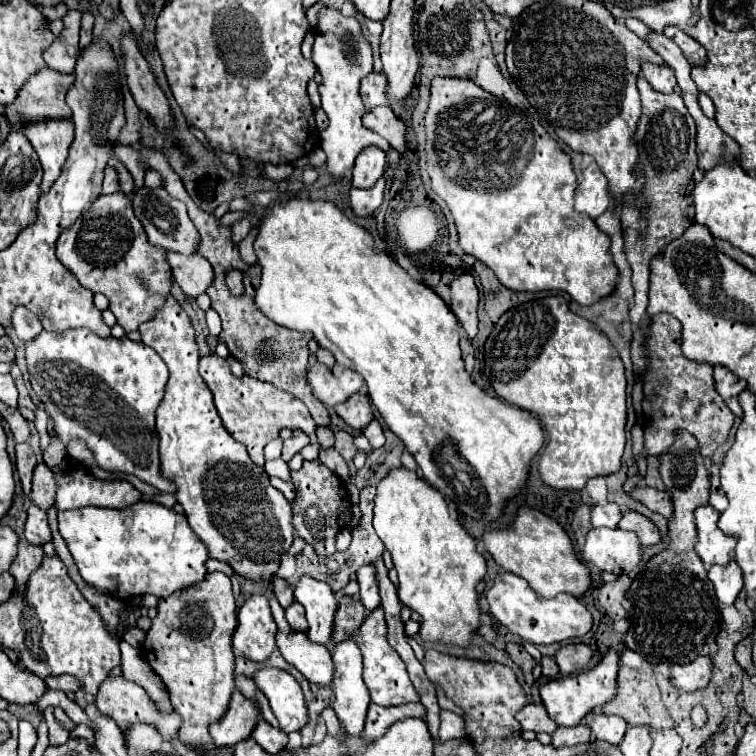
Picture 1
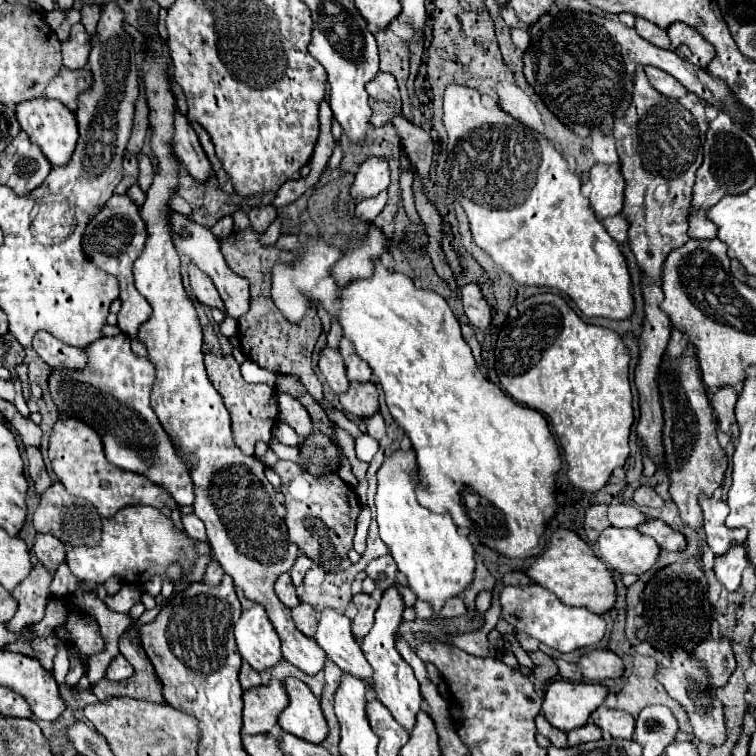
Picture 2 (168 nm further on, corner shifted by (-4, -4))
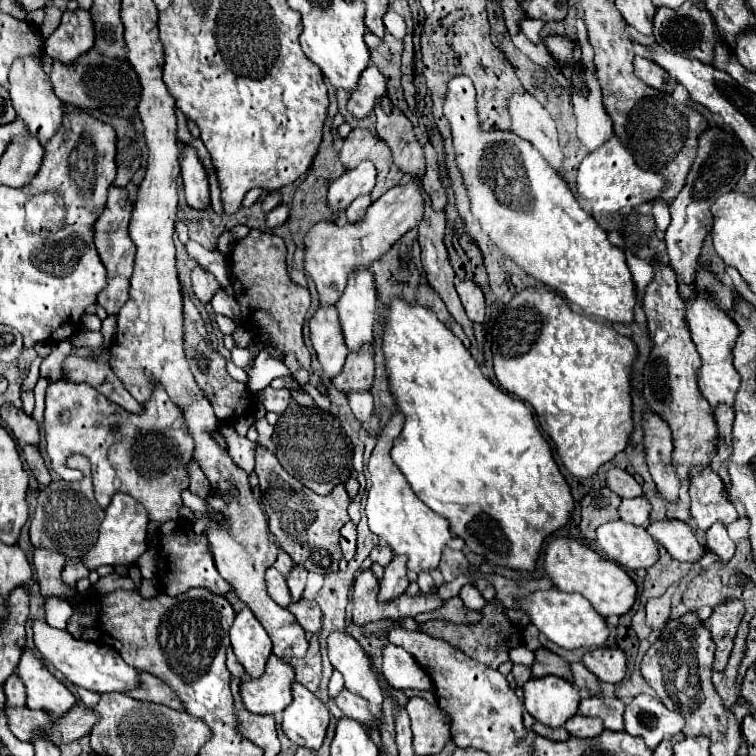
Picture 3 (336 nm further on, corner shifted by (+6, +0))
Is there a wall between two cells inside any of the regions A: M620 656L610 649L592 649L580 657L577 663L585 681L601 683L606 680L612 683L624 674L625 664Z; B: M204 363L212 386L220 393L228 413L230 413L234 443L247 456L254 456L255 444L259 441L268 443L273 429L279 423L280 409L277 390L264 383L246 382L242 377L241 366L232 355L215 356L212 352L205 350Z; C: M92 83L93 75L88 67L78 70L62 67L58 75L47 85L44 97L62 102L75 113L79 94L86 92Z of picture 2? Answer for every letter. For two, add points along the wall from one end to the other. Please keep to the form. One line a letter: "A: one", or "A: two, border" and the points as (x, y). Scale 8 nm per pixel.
A: one
B: one
C: one

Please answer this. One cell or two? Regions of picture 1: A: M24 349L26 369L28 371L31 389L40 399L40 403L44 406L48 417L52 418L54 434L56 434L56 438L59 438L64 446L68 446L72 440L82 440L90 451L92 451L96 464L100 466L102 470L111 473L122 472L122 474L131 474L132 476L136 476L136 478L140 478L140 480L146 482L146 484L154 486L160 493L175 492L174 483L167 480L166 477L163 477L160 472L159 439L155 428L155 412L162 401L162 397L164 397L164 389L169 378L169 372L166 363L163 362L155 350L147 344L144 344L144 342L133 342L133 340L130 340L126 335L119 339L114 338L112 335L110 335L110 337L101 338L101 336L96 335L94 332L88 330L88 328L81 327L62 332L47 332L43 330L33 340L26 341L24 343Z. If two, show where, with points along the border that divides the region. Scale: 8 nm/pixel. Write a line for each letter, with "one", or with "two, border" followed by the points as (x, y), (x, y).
A: one

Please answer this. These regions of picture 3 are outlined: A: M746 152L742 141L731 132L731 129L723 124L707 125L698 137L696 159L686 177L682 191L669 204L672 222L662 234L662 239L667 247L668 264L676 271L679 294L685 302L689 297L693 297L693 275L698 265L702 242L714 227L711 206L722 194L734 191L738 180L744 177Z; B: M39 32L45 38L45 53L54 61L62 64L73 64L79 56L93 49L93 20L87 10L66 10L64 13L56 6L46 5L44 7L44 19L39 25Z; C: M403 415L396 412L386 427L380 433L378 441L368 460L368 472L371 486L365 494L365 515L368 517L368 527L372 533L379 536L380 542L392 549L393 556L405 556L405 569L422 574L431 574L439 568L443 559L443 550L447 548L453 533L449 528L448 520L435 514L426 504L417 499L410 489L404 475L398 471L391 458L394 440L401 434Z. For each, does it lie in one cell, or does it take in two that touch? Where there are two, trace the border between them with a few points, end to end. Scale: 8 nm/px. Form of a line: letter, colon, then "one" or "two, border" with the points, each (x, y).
A: one
B: two, border (63, 13), (59, 23), (47, 38)
C: one

